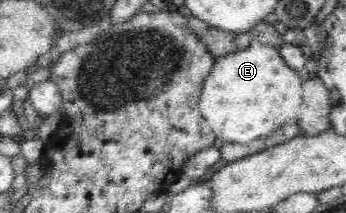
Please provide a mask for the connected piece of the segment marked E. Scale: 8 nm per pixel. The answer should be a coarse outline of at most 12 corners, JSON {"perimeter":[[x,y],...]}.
{"perimeter":[[254,42],[215,60],[199,110],[222,142],[296,119],[299,72]]}

